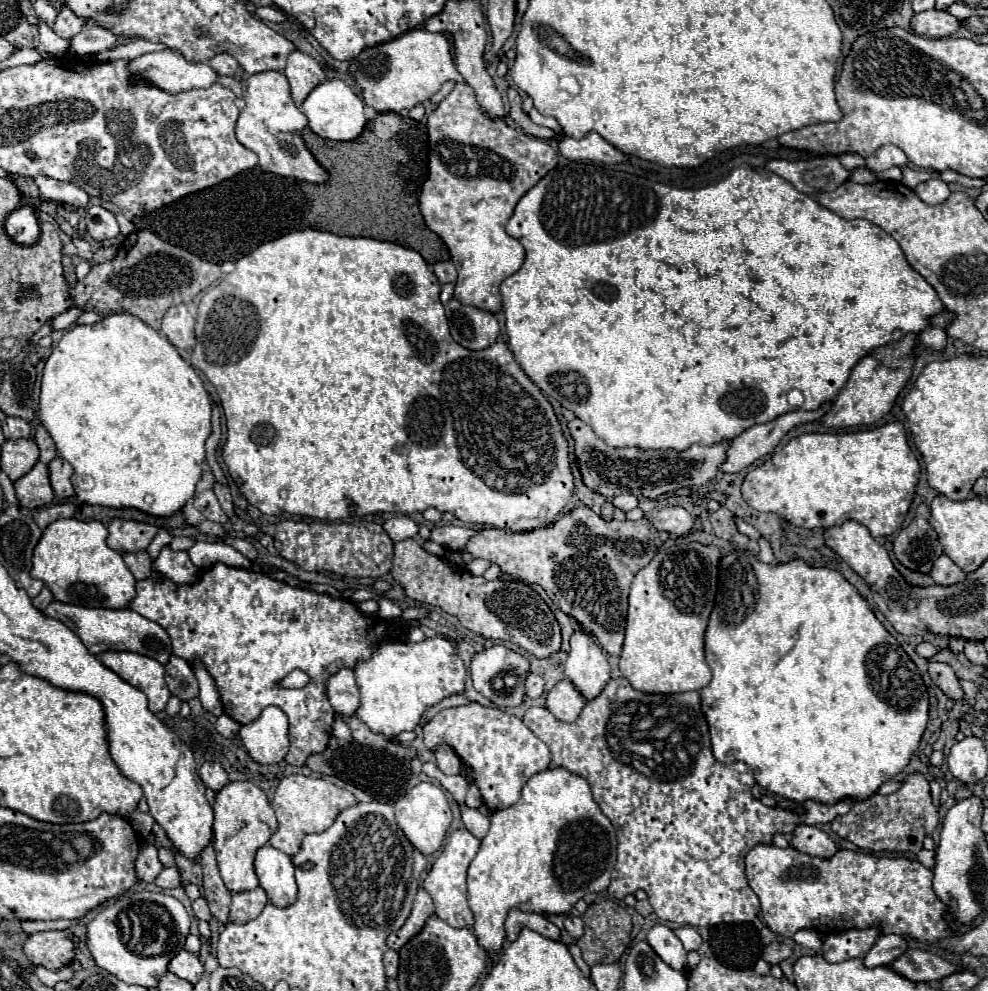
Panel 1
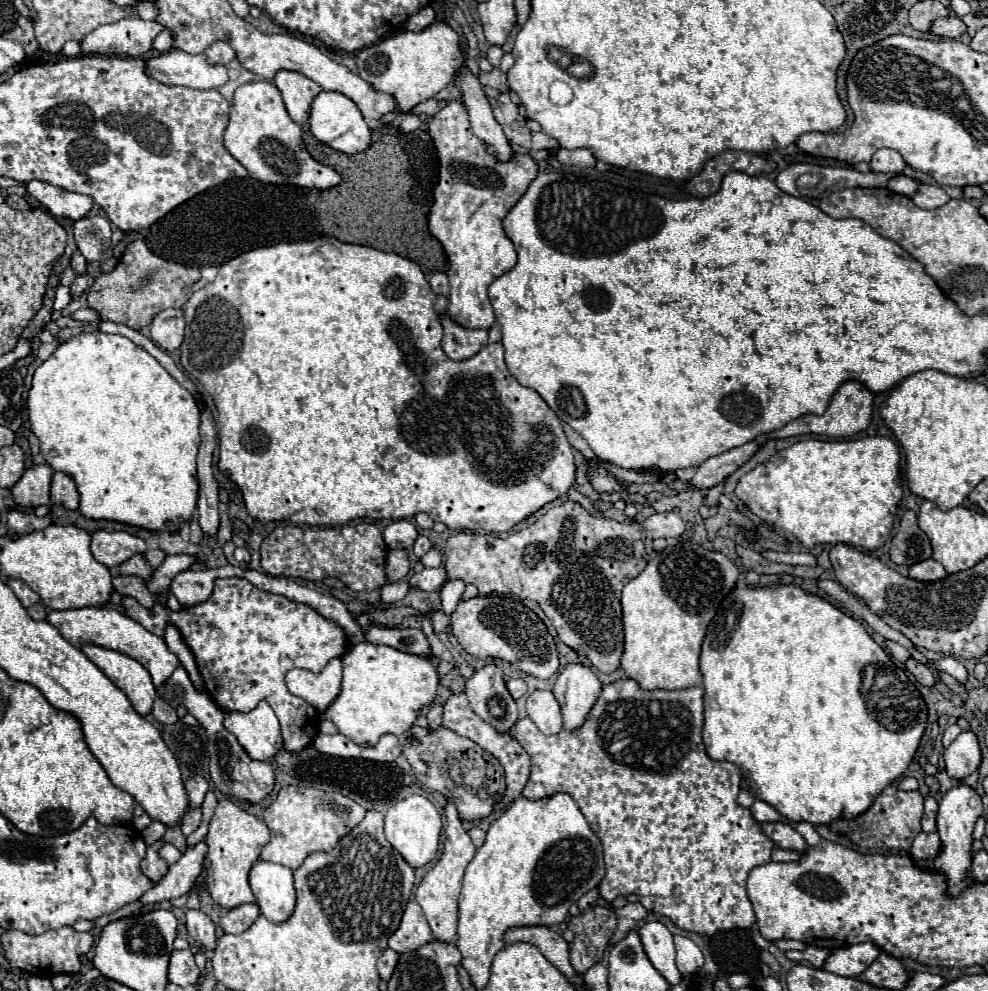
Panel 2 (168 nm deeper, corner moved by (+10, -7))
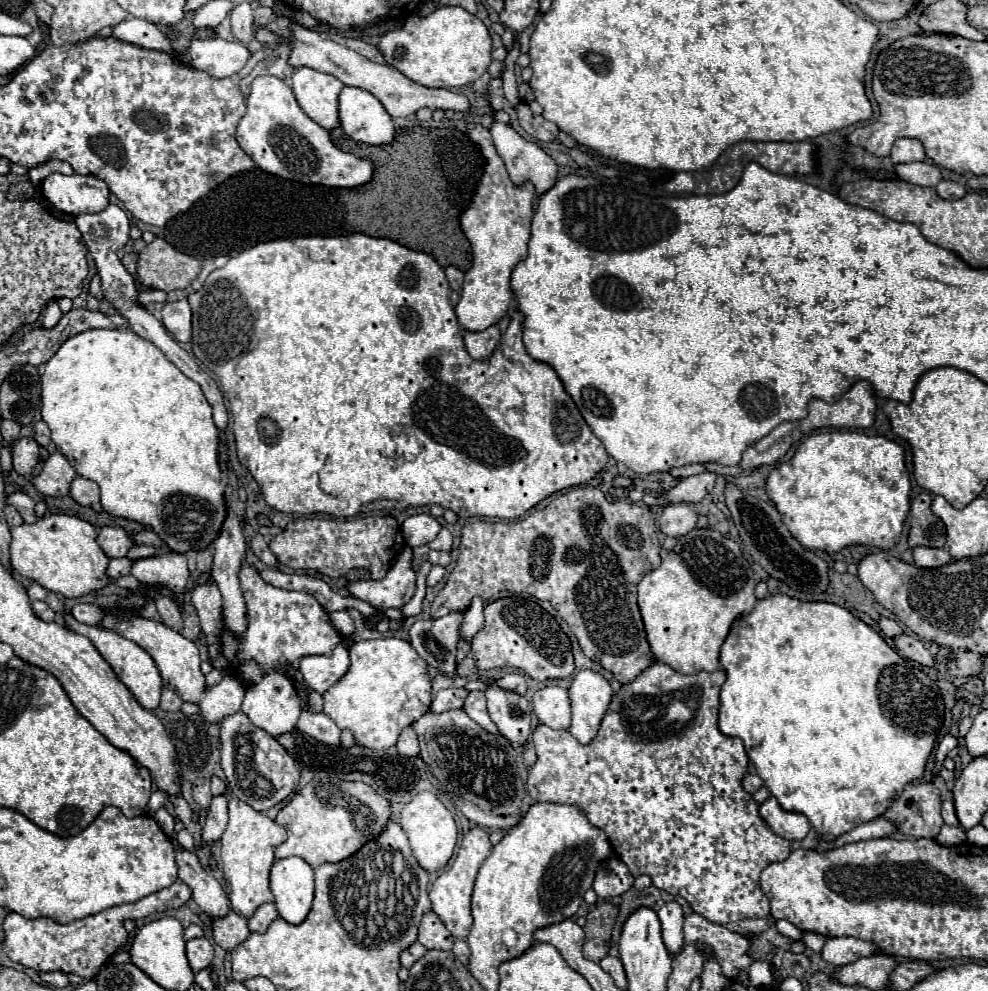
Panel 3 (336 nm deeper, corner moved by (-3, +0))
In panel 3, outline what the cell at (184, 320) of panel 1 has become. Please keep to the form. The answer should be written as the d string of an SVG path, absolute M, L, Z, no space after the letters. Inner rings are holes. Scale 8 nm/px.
M187 300L167 302L163 306L163 324L179 342L191 340L191 306Z

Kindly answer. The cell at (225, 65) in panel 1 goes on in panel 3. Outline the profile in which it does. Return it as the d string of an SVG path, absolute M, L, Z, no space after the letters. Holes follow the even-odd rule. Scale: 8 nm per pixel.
M247 2L233 8L231 34L237 42L243 42L243 44L253 40L253 8Z

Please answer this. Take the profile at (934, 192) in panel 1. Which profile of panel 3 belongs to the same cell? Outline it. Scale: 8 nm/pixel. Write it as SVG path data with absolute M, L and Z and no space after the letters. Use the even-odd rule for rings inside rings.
M941 180L937 186L935 186L935 192L941 196L941 198L963 198L967 194L967 190L953 182L953 180Z

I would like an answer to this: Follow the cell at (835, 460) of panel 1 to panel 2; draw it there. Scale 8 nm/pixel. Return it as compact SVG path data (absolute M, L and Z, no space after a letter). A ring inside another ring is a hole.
M886 437L798 441L792 447L770 457L764 465L758 465L750 473L746 473L736 487L736 495L750 507L754 515L758 515L762 521L776 527L784 535L794 537L806 549L826 543L846 543L866 551L876 551L888 541L898 503L902 499L900 453L896 443Z

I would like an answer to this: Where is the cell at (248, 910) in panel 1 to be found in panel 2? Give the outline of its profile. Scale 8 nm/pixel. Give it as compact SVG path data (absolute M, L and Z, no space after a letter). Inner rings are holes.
M246 903L246 905L240 905L232 911L224 911L222 917L220 917L220 927L226 931L226 933L244 933L260 915L260 909L256 903Z

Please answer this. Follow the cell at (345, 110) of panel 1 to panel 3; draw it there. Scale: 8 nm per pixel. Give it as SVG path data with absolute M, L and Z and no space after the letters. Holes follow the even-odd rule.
M345 86L339 94L339 122L355 142L369 146L389 144L395 128L383 104L367 90Z

